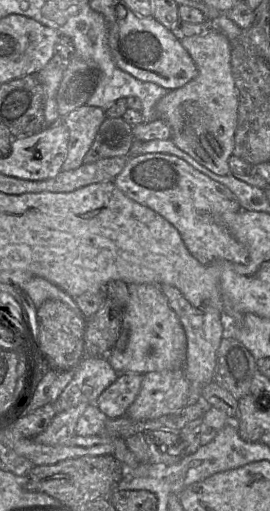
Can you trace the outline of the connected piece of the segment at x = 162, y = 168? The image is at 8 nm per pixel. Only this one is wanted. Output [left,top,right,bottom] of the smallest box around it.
[114,153,249,265]

